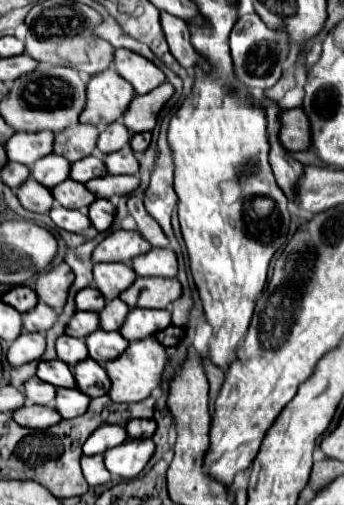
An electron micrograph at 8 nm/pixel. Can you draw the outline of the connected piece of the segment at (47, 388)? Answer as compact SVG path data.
M30 377L24 383L24 395L26 395L28 403L52 405L54 403L54 395L56 395L56 387L52 387L50 383L40 381L38 377Z

